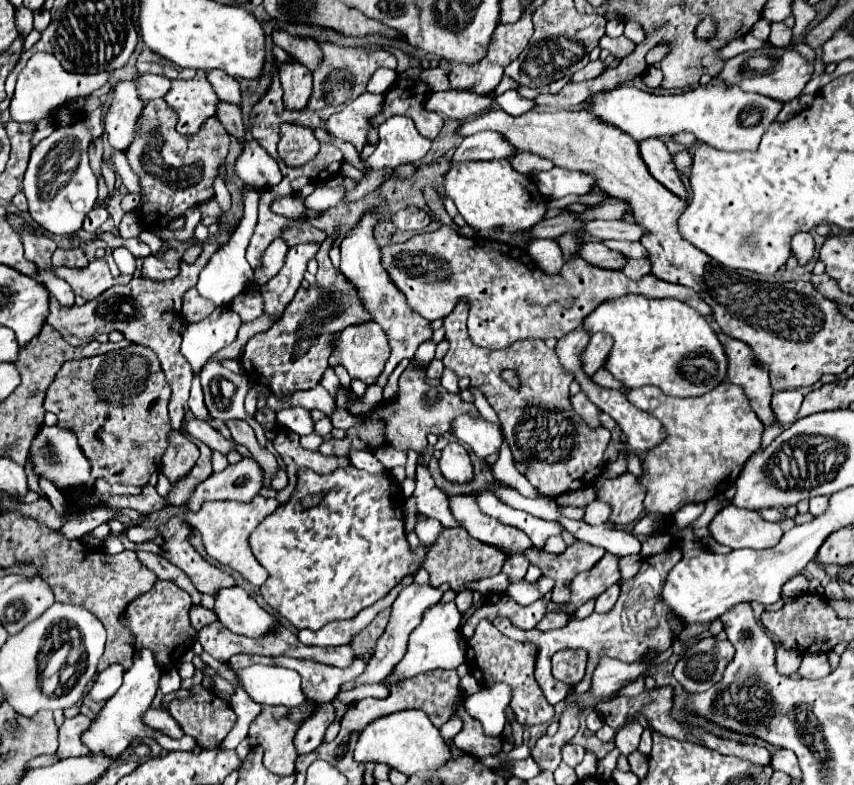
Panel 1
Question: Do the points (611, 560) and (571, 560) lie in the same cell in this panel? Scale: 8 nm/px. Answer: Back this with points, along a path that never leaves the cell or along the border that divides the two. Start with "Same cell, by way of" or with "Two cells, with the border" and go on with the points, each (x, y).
Two cells, with the border (552, 601), (565, 603), (569, 599), (569, 579), (572, 579), (580, 572), (591, 570), (606, 553)

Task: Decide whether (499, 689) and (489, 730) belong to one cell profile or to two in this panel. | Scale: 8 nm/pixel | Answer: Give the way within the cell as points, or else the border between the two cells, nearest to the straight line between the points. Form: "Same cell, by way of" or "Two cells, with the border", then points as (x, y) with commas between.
Same cell, by way of (496, 710)

